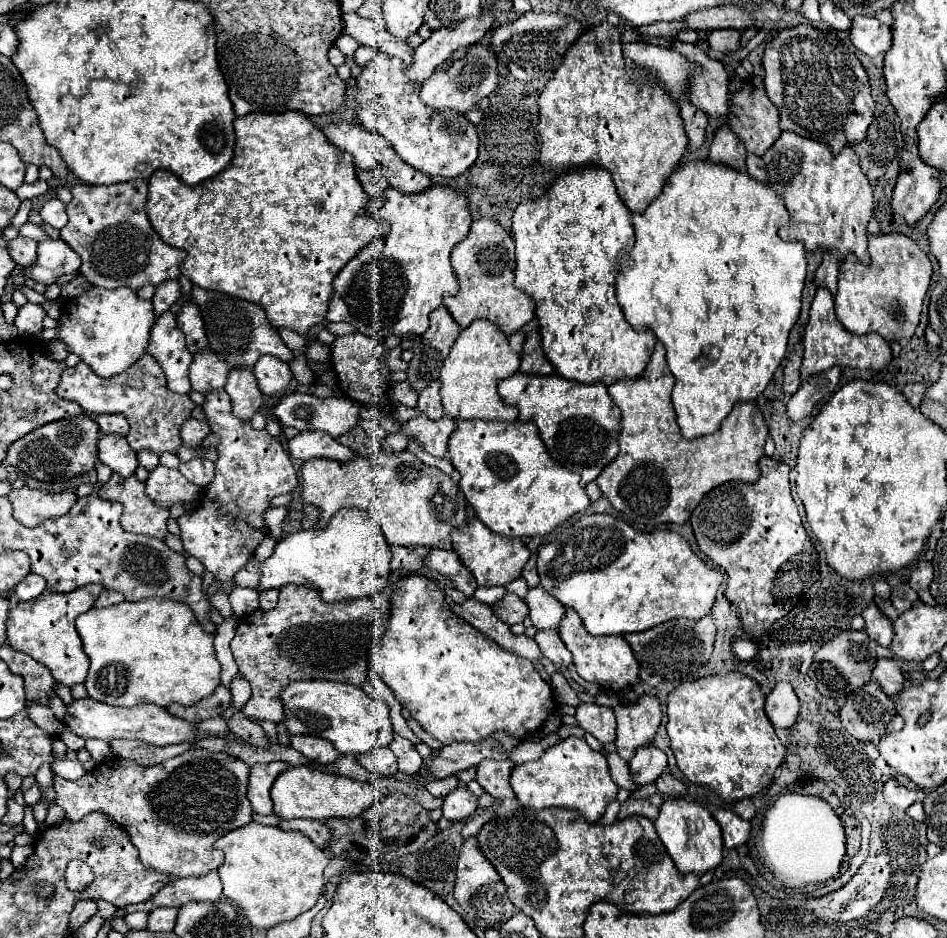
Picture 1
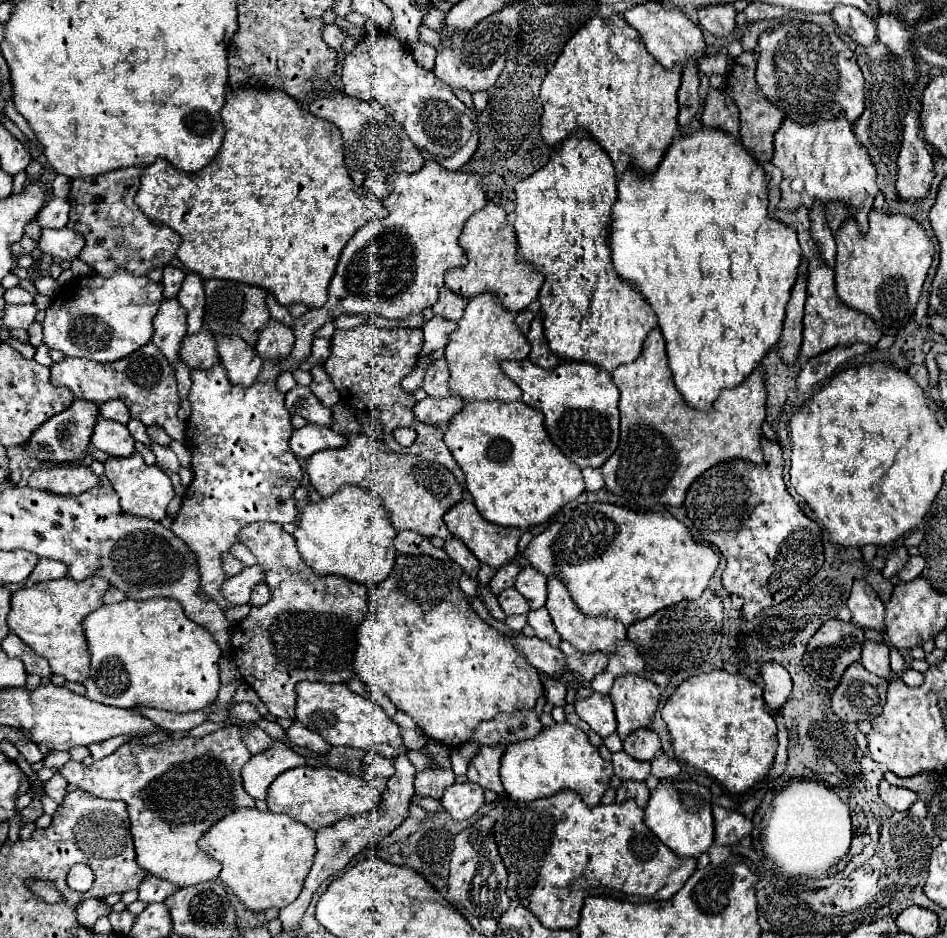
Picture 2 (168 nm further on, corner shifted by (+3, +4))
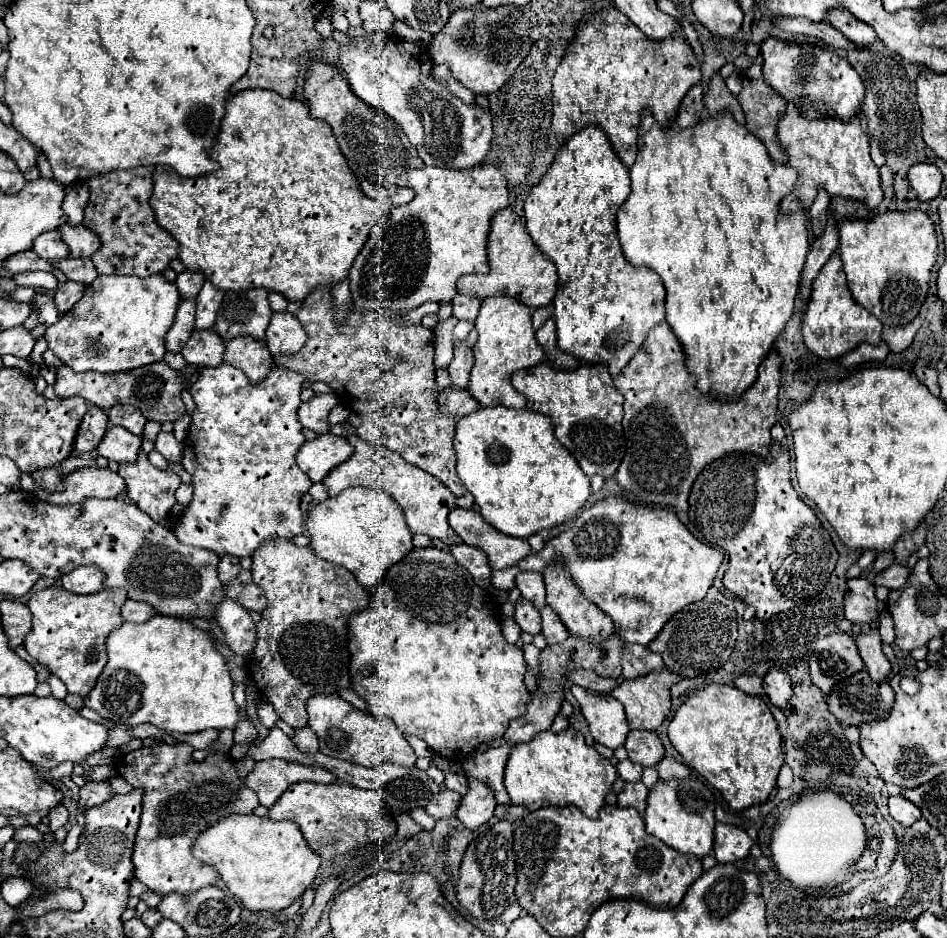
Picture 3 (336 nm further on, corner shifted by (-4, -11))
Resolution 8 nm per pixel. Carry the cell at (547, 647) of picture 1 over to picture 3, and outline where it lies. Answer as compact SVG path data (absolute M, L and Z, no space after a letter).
M545 605L545 609L541 611L541 617L543 617L543 629L541 629L541 633L545 635L549 645L561 643L561 641L565 641L569 637L569 631L565 629L563 621L559 619L559 615L549 605Z

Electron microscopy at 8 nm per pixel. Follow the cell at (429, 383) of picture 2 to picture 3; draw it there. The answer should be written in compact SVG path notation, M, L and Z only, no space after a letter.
M459 341L453 347L453 361L449 365L449 375L451 375L451 383L457 387L465 387L469 383L469 373L473 369L475 363L475 355L473 355L473 347L467 341Z

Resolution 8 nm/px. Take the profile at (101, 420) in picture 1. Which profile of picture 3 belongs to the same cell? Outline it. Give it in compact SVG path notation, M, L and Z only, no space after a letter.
M115 405L107 411L107 415L109 415L111 425L121 425L135 435L141 435L143 427L147 423L143 413L139 409L135 409L133 405Z

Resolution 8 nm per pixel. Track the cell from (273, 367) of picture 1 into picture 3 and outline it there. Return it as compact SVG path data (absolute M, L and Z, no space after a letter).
M287 311L281 313L273 313L271 315L271 323L267 327L267 347L273 355L289 355L289 353L297 353L303 343L305 343L307 335L301 329L301 323Z

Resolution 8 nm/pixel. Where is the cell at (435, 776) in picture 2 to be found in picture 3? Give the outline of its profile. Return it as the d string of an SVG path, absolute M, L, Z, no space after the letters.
M441 791L439 795L435 795L431 799L431 803L427 803L427 813L437 821L437 819L445 819L445 817L453 817L459 809L459 803L461 803L461 795L455 793L455 791Z

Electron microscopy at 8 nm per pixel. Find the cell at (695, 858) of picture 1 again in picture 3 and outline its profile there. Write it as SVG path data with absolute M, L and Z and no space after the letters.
M689 775L685 779L659 779L653 789L649 789L647 795L647 809L645 809L645 827L651 835L661 839L665 845L681 851L691 853L703 859L713 849L713 817L715 801L709 787L697 779L695 775Z

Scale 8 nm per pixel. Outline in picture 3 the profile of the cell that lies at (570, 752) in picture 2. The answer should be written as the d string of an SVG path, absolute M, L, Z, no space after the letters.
M567 727L561 733L553 733L551 729L541 731L529 743L515 745L505 767L503 783L511 797L511 805L523 805L529 811L545 805L575 805L585 815L597 817L615 777L617 769L609 763L609 759L589 747L579 731Z

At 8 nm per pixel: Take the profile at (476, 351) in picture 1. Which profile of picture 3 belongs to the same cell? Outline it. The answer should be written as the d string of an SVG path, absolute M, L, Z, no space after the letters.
M507 295L487 297L481 303L479 315L475 319L475 329L479 333L479 339L473 345L475 367L471 371L467 389L485 407L501 403L505 407L525 409L525 397L513 389L511 375L519 369L533 367L545 359L545 353L541 351L531 325L531 309L525 303L517 303L517 299Z

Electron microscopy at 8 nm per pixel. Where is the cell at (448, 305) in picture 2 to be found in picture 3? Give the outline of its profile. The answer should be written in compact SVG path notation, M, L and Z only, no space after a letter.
M459 293L453 297L453 315L457 319L475 321L479 307L481 307L481 299L477 299L477 297L467 297L467 295L459 295Z

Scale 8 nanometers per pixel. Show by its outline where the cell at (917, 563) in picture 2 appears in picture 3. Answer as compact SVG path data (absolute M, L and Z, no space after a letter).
M893 563L887 569L883 569L881 573L877 573L875 585L883 585L887 589L899 589L907 583L907 577L909 577L909 569L903 567L903 565Z

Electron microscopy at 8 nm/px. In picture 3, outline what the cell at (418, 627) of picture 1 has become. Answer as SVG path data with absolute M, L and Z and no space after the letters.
M425 547L425 549L413 549L409 551L401 561L397 561L393 567L387 569L387 573L379 579L379 583L373 587L371 591L371 603L369 607L365 607L363 611L351 615L347 629L349 629L349 643L347 649L351 653L351 661L349 661L349 675L351 675L351 687L353 691L367 703L369 711L377 717L387 717L395 723L395 727L403 733L403 735L415 735L423 741L429 743L429 747L439 753L445 759L455 759L459 755L465 755L467 751L471 751L475 745L483 743L483 741L491 741L491 739L499 739L505 733L505 727L509 725L511 719L517 719L525 713L525 703L529 701L529 691L523 683L523 675L525 675L525 659L523 659L523 651L511 643L505 641L501 629L501 622L497 617L497 611L493 613L493 603L489 601L491 593L487 589L481 589L471 573L461 567L451 553L441 551L437 547Z

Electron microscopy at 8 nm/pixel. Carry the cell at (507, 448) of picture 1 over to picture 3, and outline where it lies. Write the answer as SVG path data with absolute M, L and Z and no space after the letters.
M505 405L481 407L475 413L459 419L455 433L455 451L457 473L465 487L473 493L483 519L511 537L527 539L541 529L551 529L565 523L585 505L587 497L591 495L589 477L581 471L579 463L569 455L569 451L555 439L551 417L545 417L541 413L509 409Z

